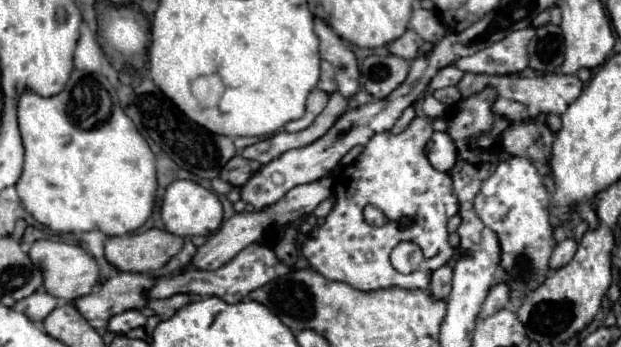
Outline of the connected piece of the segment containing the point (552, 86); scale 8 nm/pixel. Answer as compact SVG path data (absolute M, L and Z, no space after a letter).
M464 73L462 81L458 83L458 91L462 93L462 99L480 93L486 87L496 89L496 99L492 103L492 113L496 117L504 117L512 123L516 121L528 121L534 119L540 113L554 113L554 115L564 115L568 105L580 95L582 91L582 81L576 75L542 75L542 77L520 77L520 75L504 75L504 77L494 77L494 75L476 75L476 73Z

